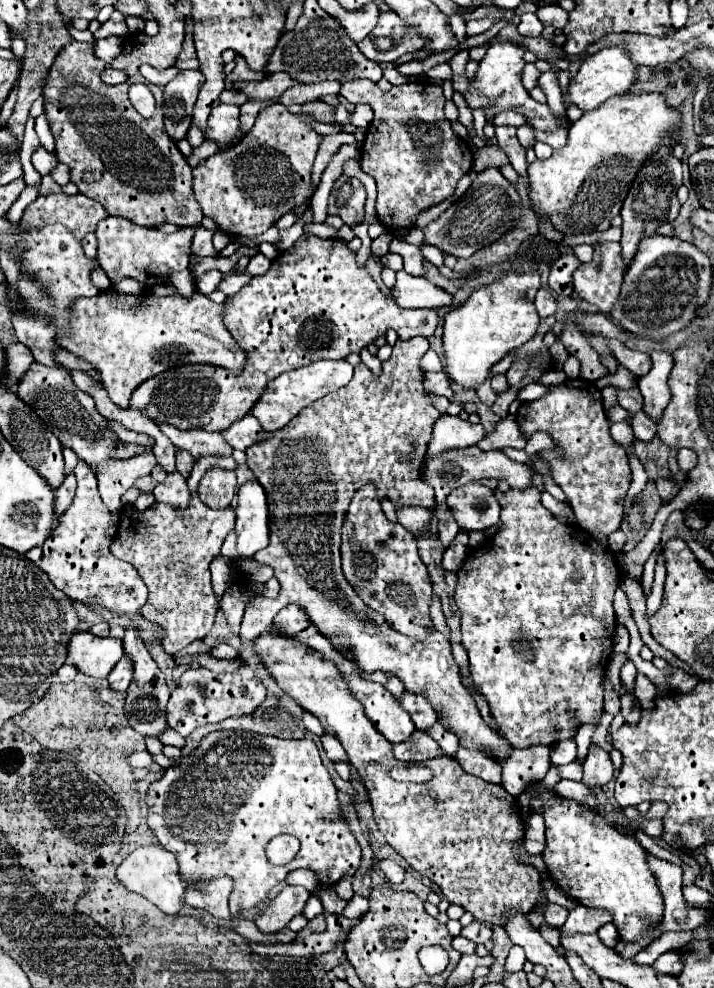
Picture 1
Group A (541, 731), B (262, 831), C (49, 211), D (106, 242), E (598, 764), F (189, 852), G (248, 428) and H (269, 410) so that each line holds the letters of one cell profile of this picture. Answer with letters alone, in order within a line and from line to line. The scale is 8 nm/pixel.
A
B F
C
D
E
G
H

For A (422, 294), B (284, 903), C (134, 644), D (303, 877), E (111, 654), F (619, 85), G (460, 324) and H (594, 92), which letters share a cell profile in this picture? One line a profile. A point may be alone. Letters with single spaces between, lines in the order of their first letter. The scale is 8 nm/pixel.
A
B
C
D
E
F H
G

